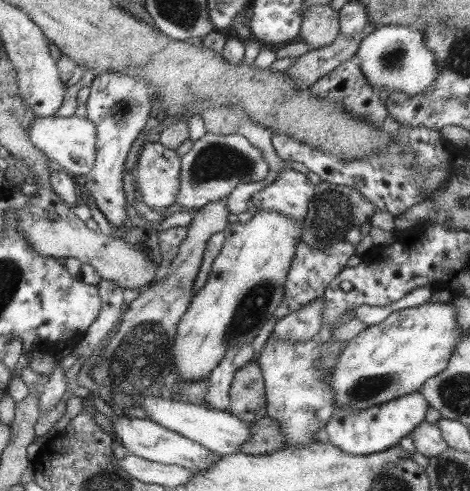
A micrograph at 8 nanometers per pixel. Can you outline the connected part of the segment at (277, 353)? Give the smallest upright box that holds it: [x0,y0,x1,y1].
[255,336,346,448]

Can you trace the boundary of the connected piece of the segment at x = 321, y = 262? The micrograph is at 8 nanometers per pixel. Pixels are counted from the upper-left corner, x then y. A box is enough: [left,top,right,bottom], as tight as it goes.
[272,241,355,318]

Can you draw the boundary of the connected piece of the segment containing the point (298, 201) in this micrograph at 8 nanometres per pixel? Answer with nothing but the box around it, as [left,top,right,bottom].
[250,168,314,220]

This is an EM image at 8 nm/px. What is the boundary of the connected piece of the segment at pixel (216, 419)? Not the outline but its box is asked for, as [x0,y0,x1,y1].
[140,397,251,456]

